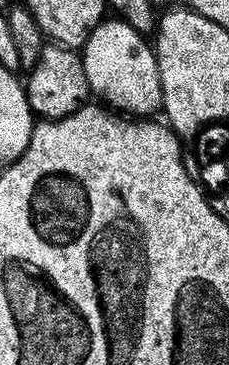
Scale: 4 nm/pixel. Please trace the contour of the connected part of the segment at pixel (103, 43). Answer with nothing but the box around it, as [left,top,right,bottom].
[82,20,162,116]

